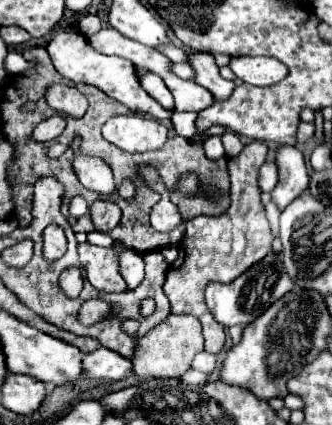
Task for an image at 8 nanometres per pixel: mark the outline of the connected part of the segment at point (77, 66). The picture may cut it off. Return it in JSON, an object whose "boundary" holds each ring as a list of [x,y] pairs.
{"boundary":[[[71,30],[71,32],[57,32],[53,36],[53,40],[49,42],[47,52],[49,52],[49,58],[51,58],[53,66],[57,68],[57,72],[63,78],[73,80],[73,82],[87,82],[91,86],[97,86],[99,90],[103,90],[111,98],[119,100],[121,104],[125,104],[129,110],[133,110],[137,114],[145,114],[145,116],[151,116],[151,118],[157,118],[157,120],[171,118],[171,110],[165,110],[157,100],[153,100],[141,88],[139,78],[135,74],[135,68],[133,68],[133,64],[129,60],[119,58],[119,56],[105,56],[105,54],[95,52],[89,46],[87,36],[83,36],[81,32],[75,32],[75,30]]]}

